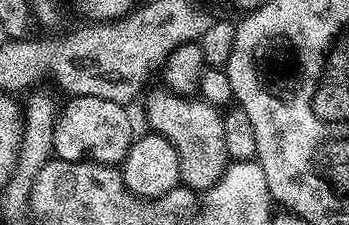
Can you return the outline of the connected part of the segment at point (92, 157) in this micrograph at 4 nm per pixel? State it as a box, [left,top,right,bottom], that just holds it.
[54,96,136,165]

